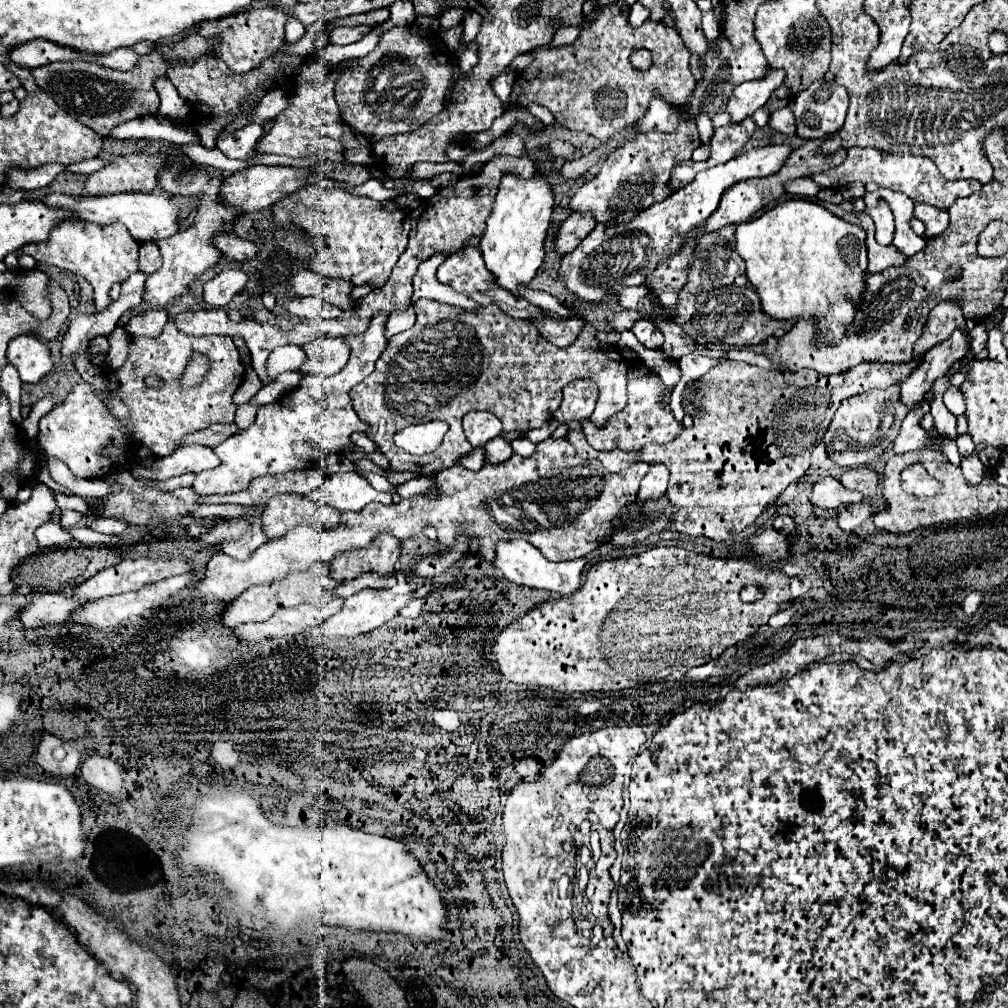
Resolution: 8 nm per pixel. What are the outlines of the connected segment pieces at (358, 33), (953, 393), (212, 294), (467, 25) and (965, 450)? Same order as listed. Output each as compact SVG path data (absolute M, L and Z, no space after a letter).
M358 24L358 26L338 26L330 32L330 44L350 44L364 38L372 28Z
M950 386L944 394L944 404L946 408L958 416L958 414L964 414L966 412L966 402L964 402L964 392L958 388L958 386Z
M228 268L204 284L204 302L214 308L224 308L234 294L242 292L248 276L240 268Z
M466 11L462 23L464 26L464 40L470 42L480 32L482 17L475 11Z
M968 432L960 434L960 436L956 438L956 444L958 444L958 450L960 450L962 456L968 456L970 452L974 452L974 440L972 440L972 436L970 436Z

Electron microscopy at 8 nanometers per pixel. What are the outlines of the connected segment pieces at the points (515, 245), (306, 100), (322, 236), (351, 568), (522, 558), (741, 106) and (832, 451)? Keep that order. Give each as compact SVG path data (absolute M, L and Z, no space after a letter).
M548 146L536 150L534 176L522 178L518 174L506 172L500 180L496 200L492 204L492 214L486 220L486 230L480 240L480 252L486 268L494 272L498 284L518 296L518 284L528 284L544 260L544 242L548 238L552 208L554 208L554 188L550 176L556 172L554 156Z
M340 62L328 70L328 76L324 82L300 84L292 96L290 108L286 108L282 114L276 116L272 128L258 142L256 150L266 152L266 154L282 154L282 156L290 156L290 158L306 158L306 156L312 156L322 150L322 142L320 142L322 136L330 136L330 138L338 140L342 136L342 128L340 128L342 118L340 118L338 104L334 100L334 86L336 86L338 78L342 76L342 72L346 72L346 66Z
M318 184L300 188L278 202L274 206L274 218L280 220L280 224L298 224L310 234L310 242L316 248L310 262L314 272L324 280L346 278L356 286L364 282L372 282L374 286L384 284L398 256L404 252L410 232L408 212L400 210L390 200L378 202L366 196L354 196L342 188L322 188Z
M380 532L366 548L336 554L336 558L330 562L330 576L336 582L344 582L368 570L392 574L400 550L400 540L396 536L390 536L390 532Z
M498 540L496 544L496 556L494 556L494 566L502 570L502 574L522 586L530 586L530 588L542 588L542 590L554 590L560 592L564 596L570 596L572 592L576 592L580 586L580 572L584 568L586 560L578 558L578 560L568 560L568 562L552 562L546 560L540 550L536 550L532 544L528 544L526 540Z
M772 68L762 80L740 84L734 90L734 96L728 102L728 112L732 116L730 122L738 122L746 116L752 116L760 106L766 104L770 94L784 82L786 72L782 68Z
M892 384L886 390L870 390L868 394L856 394L842 400L840 408L836 410L824 434L828 456L842 468L860 468L878 462L878 456L900 434L900 424L906 414L908 414L908 406L900 398L900 384Z

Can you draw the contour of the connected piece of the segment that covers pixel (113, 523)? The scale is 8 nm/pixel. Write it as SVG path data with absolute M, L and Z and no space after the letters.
M94 518L94 530L104 534L124 534L126 524L114 518Z

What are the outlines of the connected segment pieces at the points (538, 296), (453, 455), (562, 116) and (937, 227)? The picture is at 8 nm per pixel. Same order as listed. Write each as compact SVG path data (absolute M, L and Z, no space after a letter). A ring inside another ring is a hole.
M525 285L519 286L519 292L522 298L527 299L532 304L543 307L550 311L554 316L567 318L577 313L575 310L566 308L547 292L532 290Z
M418 300L416 306L416 324L392 336L388 340L386 350L376 360L374 372L364 378L360 384L356 384L350 390L350 398L354 404L356 414L366 420L372 430L368 432L370 440L378 446L378 450L388 458L390 470L396 472L420 472L420 474L436 474L442 468L448 468L450 464L456 464L464 454L472 450L472 444L466 440L462 430L462 416L470 410L488 410L494 416L498 416L504 424L504 430L522 430L526 428L540 428L544 422L548 422L560 404L562 388L576 378L590 376L600 386L598 406L592 414L594 424L604 424L606 418L610 418L614 412L622 410L626 404L626 380L628 380L628 364L616 346L604 344L596 336L594 324L586 322L582 330L578 332L576 340L566 346L558 348L556 344L548 342L530 320L512 318L506 312L502 312L496 304L480 306L476 310L458 310L456 316L448 316L446 304L434 302L434 300ZM402 416L412 416L418 420L444 420L450 428L442 440L442 444L428 456L410 456L402 452L398 446L394 446L394 434L402 428Z
M614 2L602 8L600 14L588 16L584 20L584 30L572 44L536 50L534 62L516 76L512 86L514 104L526 106L530 102L538 102L556 116L560 126L586 130L598 140L610 138L614 132L624 130L642 116L654 90L660 90L660 94L670 102L686 104L696 80L690 72L690 54L686 54L678 32L662 22L650 20L632 28L628 16L620 16L620 8L622 4ZM642 48L650 51L657 48L657 54L653 54L652 58L660 58L660 64L646 72L638 72L628 60L634 50Z
M918 202L914 206L914 218L922 220L926 224L926 236L928 238L934 238L938 234L942 234L948 226L948 210L940 210L940 208L934 208L932 204L922 204Z

